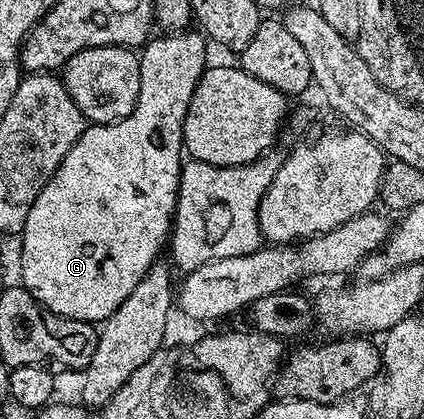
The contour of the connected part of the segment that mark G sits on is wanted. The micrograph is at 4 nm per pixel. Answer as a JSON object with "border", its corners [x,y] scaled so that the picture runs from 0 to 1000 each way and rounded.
{"border":[[[417,72],[406,81],[380,81],[368,91],[354,93],[349,103],[330,117],[328,131],[333,136],[333,155],[328,158],[328,186],[333,203],[328,205],[328,234],[318,263],[309,272],[300,272],[300,282],[274,286],[267,296],[222,296],[212,294],[203,303],[200,315],[177,339],[177,348],[167,348],[167,358],[158,358],[158,368],[149,377],[149,387],[139,387],[139,406],[130,406],[130,415],[111,434],[111,444],[101,444],[101,453],[92,453],[92,473],[83,473],[83,492],[73,492],[73,511],[64,511],[64,530],[59,547],[45,556],[45,573],[50,573],[50,668],[47,675],[64,690],[71,702],[90,716],[111,740],[120,740],[142,754],[158,759],[177,759],[179,764],[205,764],[212,768],[245,768],[245,764],[262,749],[271,749],[271,740],[281,740],[281,730],[290,730],[290,721],[300,721],[300,702],[309,702],[309,692],[318,692],[318,683],[328,683],[328,673],[337,673],[337,654],[347,654],[347,644],[356,644],[361,630],[373,628],[375,613],[370,611],[396,585],[408,551],[408,520],[417,504],[417,456],[422,453],[422,425],[427,422],[427,396],[432,389],[432,291],[441,282],[441,253],[450,253],[450,224],[460,224],[460,205],[469,196],[469,186],[483,174],[488,146],[483,146],[483,105],[488,95],[472,74],[465,72]]]}

